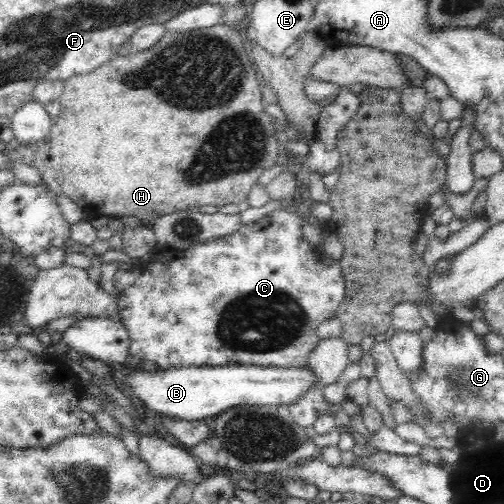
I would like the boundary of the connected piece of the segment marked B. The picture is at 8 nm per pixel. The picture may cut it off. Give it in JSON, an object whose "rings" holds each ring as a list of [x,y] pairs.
{"rings":[[[254,365],[224,366],[170,366],[156,372],[132,370],[122,384],[130,389],[134,398],[141,400],[144,408],[154,410],[157,418],[168,417],[184,421],[210,422],[222,410],[238,404],[290,405],[300,398],[318,379],[309,367],[286,369]]]}

